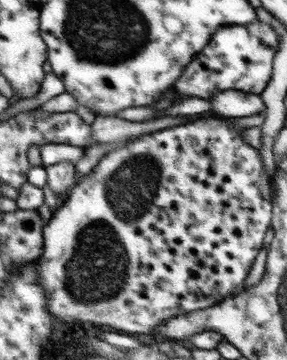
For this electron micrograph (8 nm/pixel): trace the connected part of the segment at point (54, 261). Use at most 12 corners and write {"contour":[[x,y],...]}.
{"contour":[[230,117],[137,136],[38,259],[61,323],[151,333],[249,274],[270,175]]}

